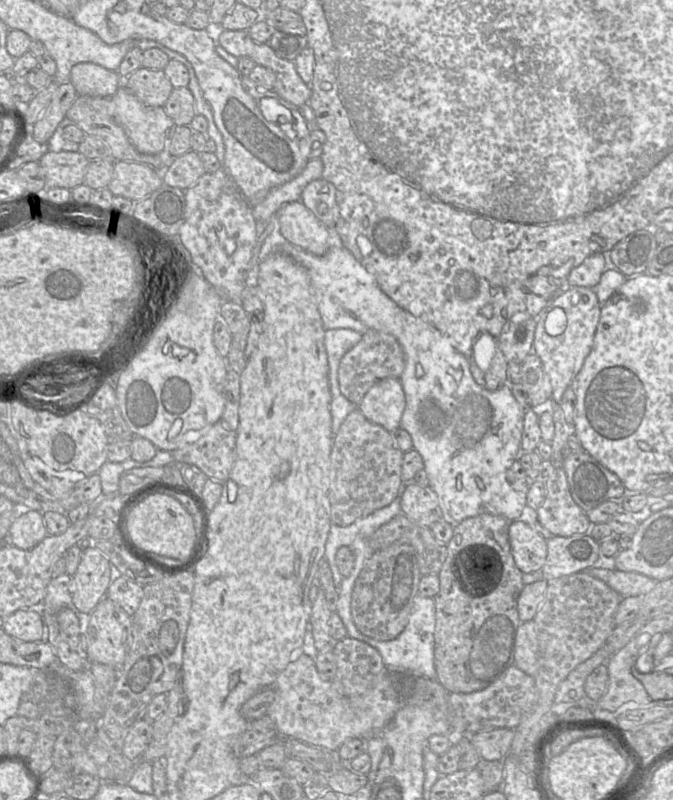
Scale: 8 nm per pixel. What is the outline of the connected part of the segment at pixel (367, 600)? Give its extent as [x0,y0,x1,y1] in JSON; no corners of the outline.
[350,543,421,641]

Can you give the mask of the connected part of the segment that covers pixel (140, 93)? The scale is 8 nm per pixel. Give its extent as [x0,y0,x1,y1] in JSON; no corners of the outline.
[122,67,173,107]

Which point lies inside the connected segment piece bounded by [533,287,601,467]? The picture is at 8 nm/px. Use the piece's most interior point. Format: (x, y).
(565, 329)

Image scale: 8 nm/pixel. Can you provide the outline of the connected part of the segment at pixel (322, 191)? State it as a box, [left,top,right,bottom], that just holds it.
[300,178,338,228]

